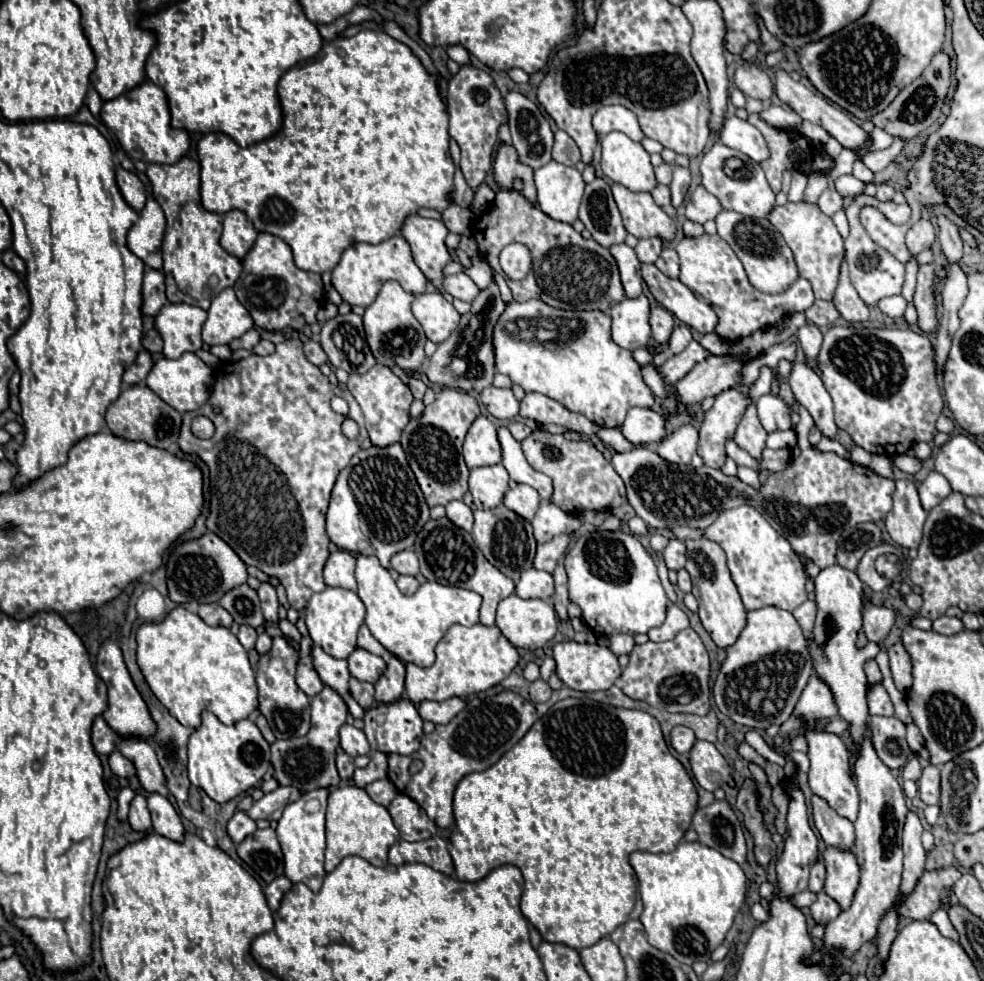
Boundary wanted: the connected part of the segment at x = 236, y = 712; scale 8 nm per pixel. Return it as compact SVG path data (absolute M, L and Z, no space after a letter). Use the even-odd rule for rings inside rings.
M178 606L162 622L142 624L136 642L138 666L150 690L182 726L198 728L204 708L222 724L236 724L258 708L256 674L230 628L208 626L198 614Z

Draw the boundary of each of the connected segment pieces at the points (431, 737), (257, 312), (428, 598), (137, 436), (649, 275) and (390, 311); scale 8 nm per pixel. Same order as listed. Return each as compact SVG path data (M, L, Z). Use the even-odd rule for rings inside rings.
M512 690L496 692L480 692L466 698L466 708L454 716L448 724L440 724L434 732L426 734L420 742L420 748L412 756L390 754L388 756L388 778L398 788L398 792L416 800L426 814L436 822L438 828L452 830L454 816L452 816L452 794L456 784L472 772L480 772L496 764L502 754L506 754L536 722L538 714L536 708L524 700L520 694ZM418 758L422 760L422 770L410 774L410 762Z
M260 232L252 250L244 256L244 272L234 286L238 300L246 306L254 324L262 330L302 330L304 324L316 322L316 312L324 302L320 274L296 268L290 246L268 232Z
M358 556L356 580L358 596L366 606L366 626L370 628L372 636L402 662L412 662L426 668L432 666L434 648L452 624L472 626L478 622L482 598L476 592L442 586L438 582L426 582L420 585L416 594L406 596L398 590L396 582L388 574L388 570L380 566L376 556Z
M134 384L134 386L126 386L122 394L108 406L106 424L116 436L128 440L144 440L150 446L168 450L178 440L182 414L176 412L172 406L168 406L164 400L160 400L160 396L156 396L148 386Z
M642 264L642 278L656 302L670 310L678 320L698 330L700 334L710 334L716 330L718 316L680 280L668 278L654 264Z
M390 280L390 282L384 282L378 298L366 308L366 312L362 316L364 330L366 330L366 342L378 364L384 364L388 368L398 366L404 372L418 372L424 366L426 334L410 310L412 300L414 300L412 294L404 292L398 282Z

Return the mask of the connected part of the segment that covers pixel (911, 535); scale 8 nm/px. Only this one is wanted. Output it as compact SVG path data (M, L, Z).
M896 480L894 506L886 516L886 530L902 548L918 548L926 512L920 506L918 490L910 480Z

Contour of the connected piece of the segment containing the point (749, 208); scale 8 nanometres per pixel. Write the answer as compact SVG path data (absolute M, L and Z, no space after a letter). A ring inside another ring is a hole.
M716 142L712 146L710 152L704 154L702 158L702 164L700 164L700 172L702 172L702 184L708 188L708 192L712 192L720 204L726 208L726 210L734 210L734 212L740 212L744 216L752 216L752 218L766 218L768 212L772 212L772 208L776 206L776 194L772 192L766 176L764 176L764 170L760 168L758 162L750 160L748 156L744 156L742 152L736 152L734 148L728 148L724 146L722 142ZM730 156L738 156L752 172L752 178L748 180L734 180L734 178L728 178L724 174L724 162L730 158Z

